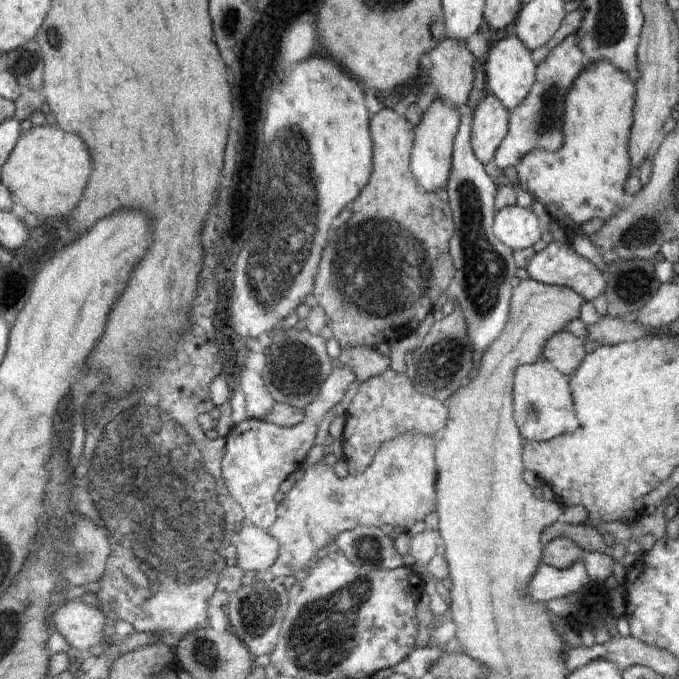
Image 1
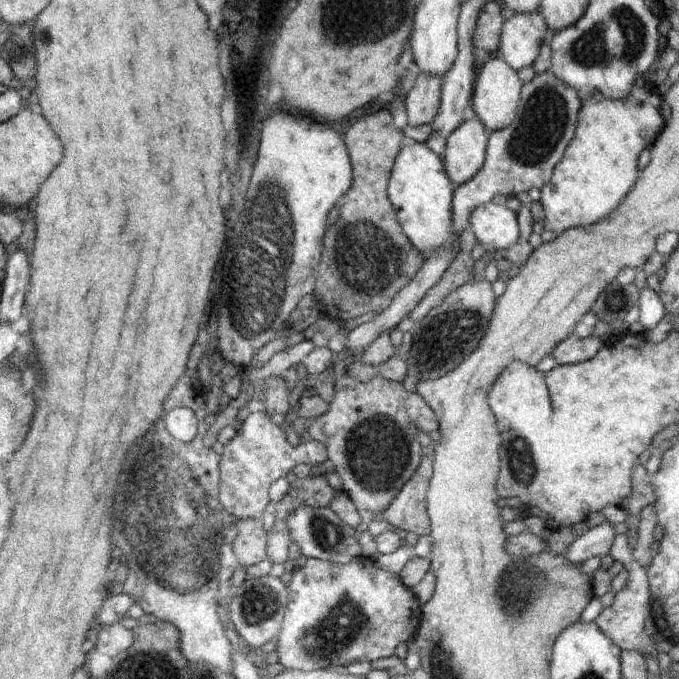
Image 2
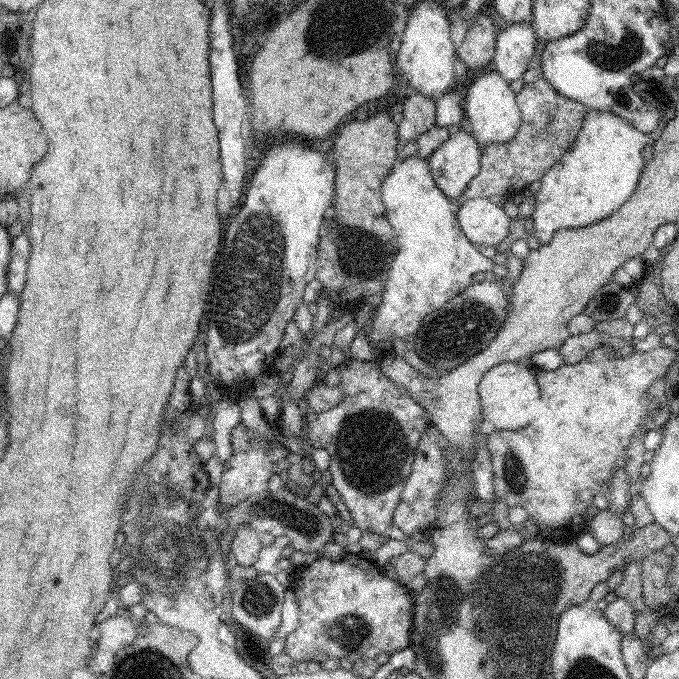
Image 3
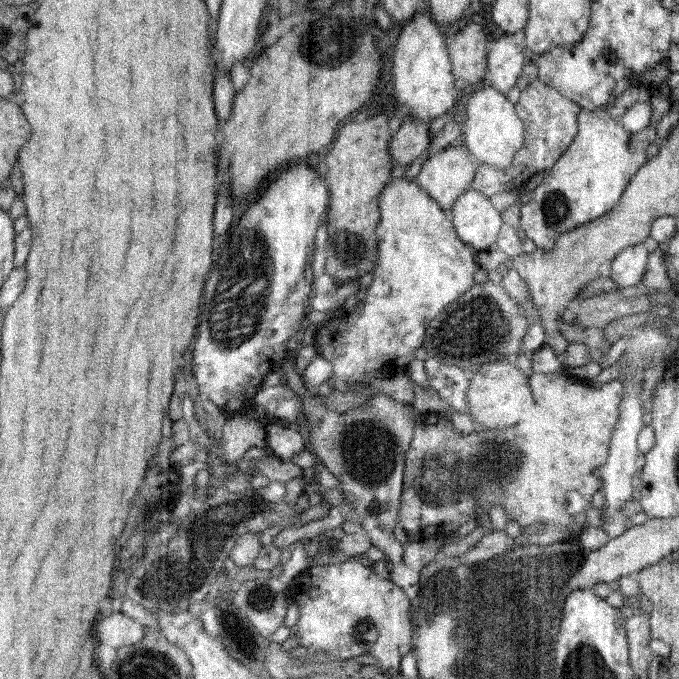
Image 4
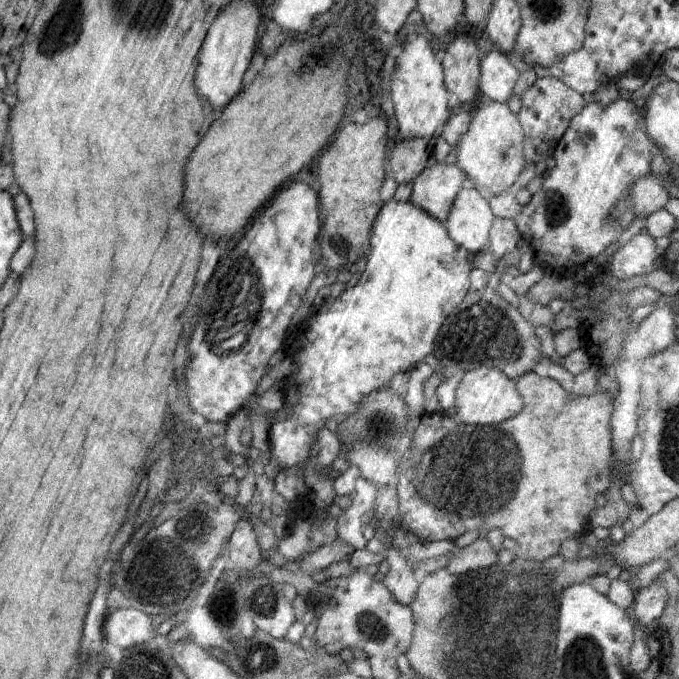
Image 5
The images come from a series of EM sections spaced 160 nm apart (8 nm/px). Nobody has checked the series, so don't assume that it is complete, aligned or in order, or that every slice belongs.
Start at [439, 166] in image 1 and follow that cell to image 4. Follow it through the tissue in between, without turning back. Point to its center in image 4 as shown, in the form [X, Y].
[423, 267]

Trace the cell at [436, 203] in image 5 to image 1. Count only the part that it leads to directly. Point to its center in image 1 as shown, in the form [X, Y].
[490, 127]

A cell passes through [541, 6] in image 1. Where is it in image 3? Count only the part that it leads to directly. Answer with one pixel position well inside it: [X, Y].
[516, 47]

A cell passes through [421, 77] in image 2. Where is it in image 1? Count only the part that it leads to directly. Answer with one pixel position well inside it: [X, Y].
[452, 76]

